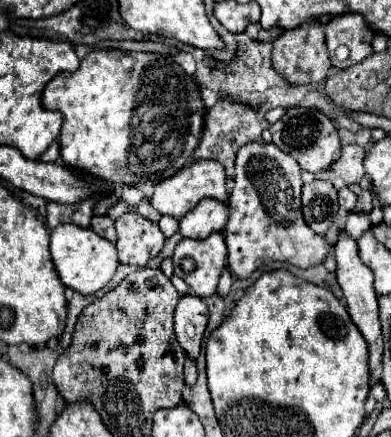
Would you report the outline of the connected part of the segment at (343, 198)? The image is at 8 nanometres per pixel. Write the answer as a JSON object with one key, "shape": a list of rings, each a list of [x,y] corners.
{"shape":[[[340,189],[338,191],[338,203],[340,203],[342,209],[352,211],[356,207],[356,201],[358,201],[358,197],[352,191],[348,191],[348,189]]]}

